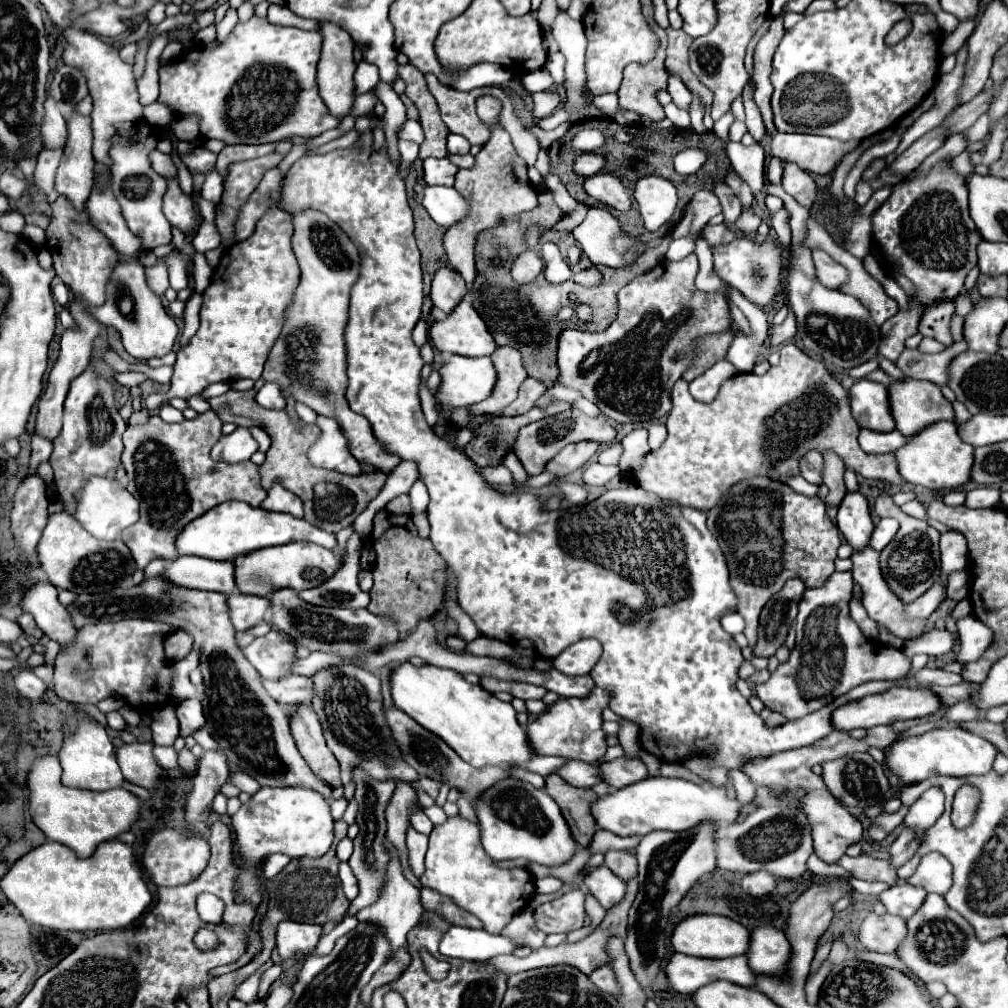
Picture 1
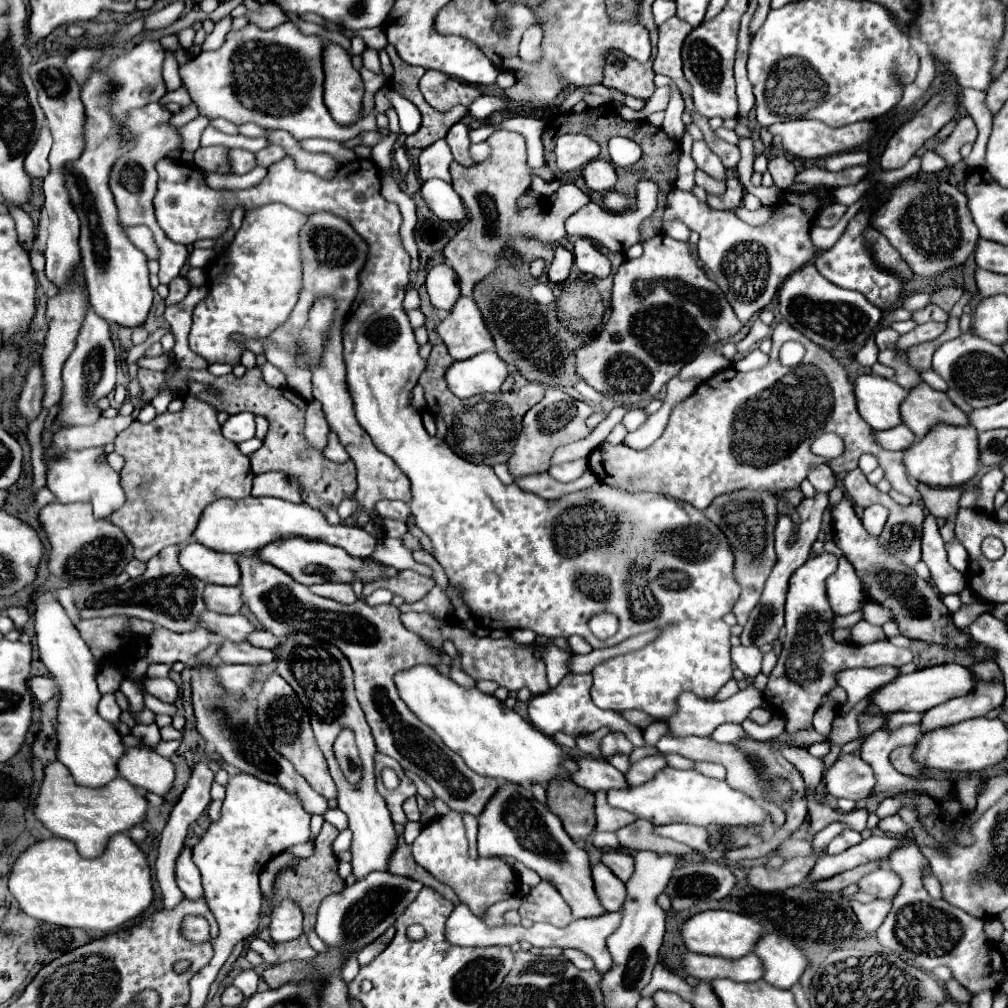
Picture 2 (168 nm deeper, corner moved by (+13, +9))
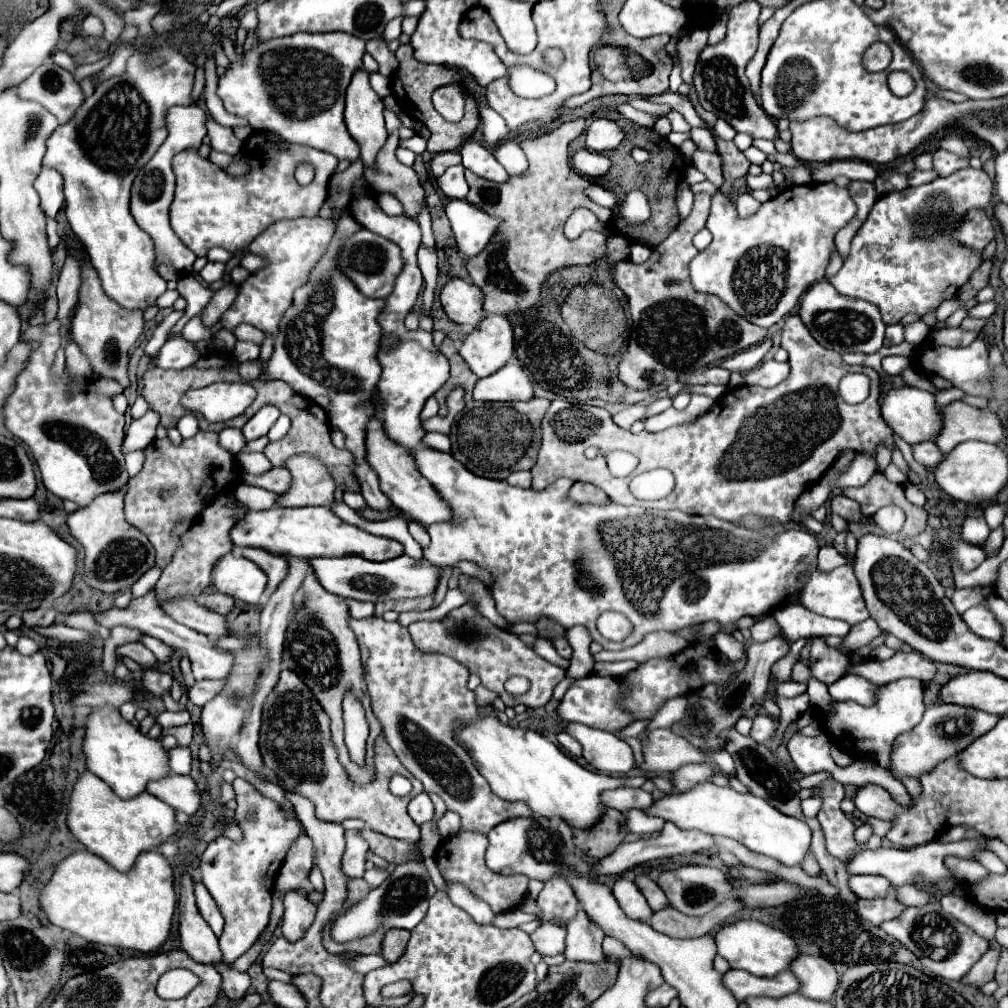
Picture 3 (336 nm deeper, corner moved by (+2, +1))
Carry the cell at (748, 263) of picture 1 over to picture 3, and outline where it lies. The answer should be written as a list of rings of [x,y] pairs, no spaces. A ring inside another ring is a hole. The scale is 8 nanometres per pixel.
[[[813,182],[813,184],[785,188],[775,198],[761,204],[757,214],[745,220],[737,216],[735,204],[717,192],[711,198],[711,212],[707,218],[707,230],[711,232],[713,242],[705,250],[701,250],[689,264],[693,288],[697,292],[719,296],[751,324],[769,328],[799,304],[799,298],[811,284],[825,278],[829,254],[835,248],[833,238],[839,232],[839,228],[843,228],[853,216],[855,216],[855,202],[851,200],[847,188],[839,188],[833,182],[825,184]]]

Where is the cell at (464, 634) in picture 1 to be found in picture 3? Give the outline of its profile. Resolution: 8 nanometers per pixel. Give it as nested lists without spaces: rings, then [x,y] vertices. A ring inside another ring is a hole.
[[[411,524],[411,526],[409,526],[409,534],[415,538],[415,542],[419,542],[421,548],[427,548],[427,544],[429,544],[429,534],[427,534],[427,530],[425,530],[423,526]]]

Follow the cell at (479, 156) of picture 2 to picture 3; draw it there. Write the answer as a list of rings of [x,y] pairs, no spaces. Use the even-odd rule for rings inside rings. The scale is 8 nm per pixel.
[[[509,138],[501,144],[497,144],[493,148],[493,156],[501,160],[501,164],[509,176],[517,176],[517,174],[523,174],[527,170],[527,158],[525,158],[523,150],[519,148],[517,140]]]

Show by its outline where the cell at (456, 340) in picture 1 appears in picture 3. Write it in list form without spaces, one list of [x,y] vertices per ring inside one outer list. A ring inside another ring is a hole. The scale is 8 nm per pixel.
[[[485,314],[459,348],[459,354],[479,378],[493,374],[513,356],[513,332],[505,316]]]

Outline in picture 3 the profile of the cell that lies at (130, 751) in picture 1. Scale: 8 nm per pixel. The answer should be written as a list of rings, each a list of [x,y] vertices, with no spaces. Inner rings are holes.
[[[181,774],[165,776],[163,780],[155,780],[147,784],[147,792],[157,796],[171,808],[181,810],[189,816],[193,816],[201,806],[201,794],[191,776],[181,776]]]

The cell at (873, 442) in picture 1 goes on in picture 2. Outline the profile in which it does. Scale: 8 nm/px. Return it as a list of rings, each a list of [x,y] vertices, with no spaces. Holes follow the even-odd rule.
[[[904,424],[876,434],[876,442],[880,442],[880,446],[886,450],[902,450],[904,452],[906,448],[910,448],[914,444],[914,440],[916,440],[916,436]]]

